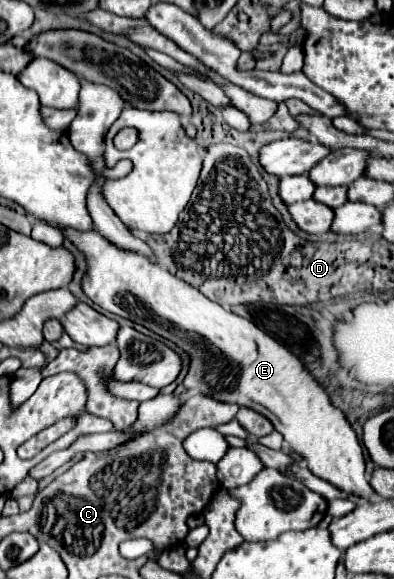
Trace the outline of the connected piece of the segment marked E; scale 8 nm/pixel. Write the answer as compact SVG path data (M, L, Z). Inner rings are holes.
M66 229L64 233L88 257L88 273L82 279L82 287L84 287L84 293L96 305L100 305L102 309L106 309L110 313L116 313L120 317L126 317L134 323L148 327L150 331L174 341L186 353L190 353L192 363L190 363L190 371L184 379L186 389L208 393L210 397L216 397L218 401L236 403L236 405L250 407L250 409L262 413L284 435L284 439L290 443L290 447L306 459L308 469L316 477L326 479L332 485L336 485L338 489L354 493L362 499L372 499L374 491L366 479L366 463L364 463L362 447L356 439L356 433L352 431L344 413L330 403L326 391L312 379L312 375L304 369L304 365L300 363L300 359L296 355L292 355L284 345L280 345L276 339L272 339L268 333L258 329L248 319L224 311L218 303L204 297L192 285L170 275L166 269L162 269L152 259L146 259L144 255L138 255L138 253L128 253L122 249L116 249L114 245L110 245L110 241L104 241L104 237L100 237L100 233L96 233L96 229L94 231Z

